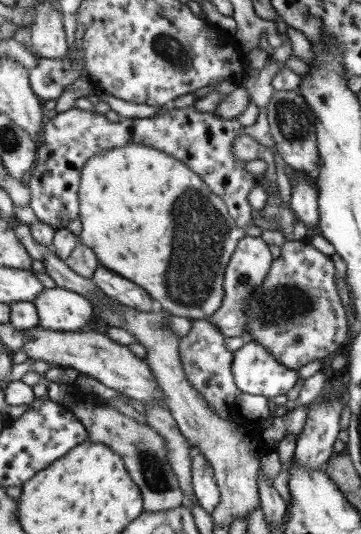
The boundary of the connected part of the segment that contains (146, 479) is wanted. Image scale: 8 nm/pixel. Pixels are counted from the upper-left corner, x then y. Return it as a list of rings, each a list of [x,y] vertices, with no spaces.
[[[75,403],[71,410],[88,428],[91,441],[106,444],[122,457],[125,466],[129,466],[129,474],[133,474],[133,480],[144,494],[145,511],[171,510],[186,503],[187,498],[181,488],[178,474],[173,469],[173,463],[169,461],[169,450],[163,434],[147,422],[131,419],[111,406]]]

